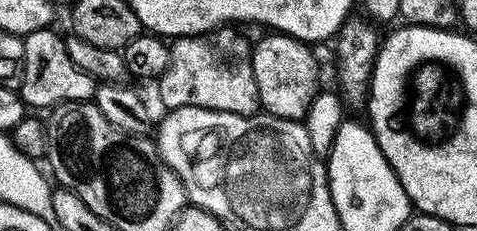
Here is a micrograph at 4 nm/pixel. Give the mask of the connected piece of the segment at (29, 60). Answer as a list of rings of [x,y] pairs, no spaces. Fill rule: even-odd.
[[[45,29],[23,36],[24,72],[20,78],[18,94],[29,108],[51,109],[58,103],[82,103],[91,100],[98,87],[97,80],[82,73],[82,69],[70,61],[64,39],[54,32],[55,30]]]

